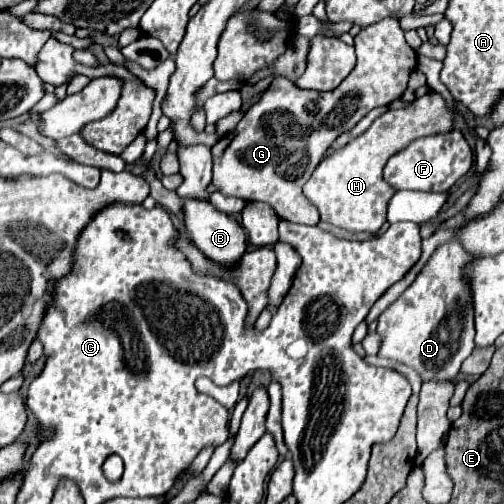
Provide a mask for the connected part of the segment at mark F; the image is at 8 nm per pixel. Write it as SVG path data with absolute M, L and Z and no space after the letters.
M460 130L442 132L436 136L424 136L414 140L404 148L404 152L396 152L384 166L384 180L392 184L396 190L420 190L420 192L444 192L456 184L474 164L474 152L466 142Z

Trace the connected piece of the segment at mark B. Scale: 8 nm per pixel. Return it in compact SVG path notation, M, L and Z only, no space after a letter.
M184 200L184 216L182 216L184 228L190 234L192 242L198 246L198 250L202 250L210 260L230 266L234 264L242 252L246 252L246 234L244 228L232 220L230 216L218 212L208 200Z

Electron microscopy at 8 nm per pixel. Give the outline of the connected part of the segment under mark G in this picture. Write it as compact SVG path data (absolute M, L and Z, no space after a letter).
M388 16L362 28L360 34L354 36L354 46L348 46L334 36L314 36L310 40L306 70L296 82L300 88L288 78L272 74L272 84L226 138L228 144L216 142L212 146L212 184L226 196L270 204L282 220L318 224L318 210L306 200L302 186L342 132L352 130L372 108L388 106L402 96L414 68L416 52L404 40L404 30L398 18Z

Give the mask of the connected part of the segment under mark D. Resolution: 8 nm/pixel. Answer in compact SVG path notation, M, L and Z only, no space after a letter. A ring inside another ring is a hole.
M454 240L450 244L438 246L438 250L432 254L428 264L422 268L422 272L416 276L412 286L392 304L380 318L376 332L380 334L380 350L378 356L390 358L402 364L408 364L414 368L422 382L426 380L456 380L462 362L472 354L474 350L474 312L472 312L472 298L470 290L464 282L464 264L470 262L472 256L462 250L462 246Z

